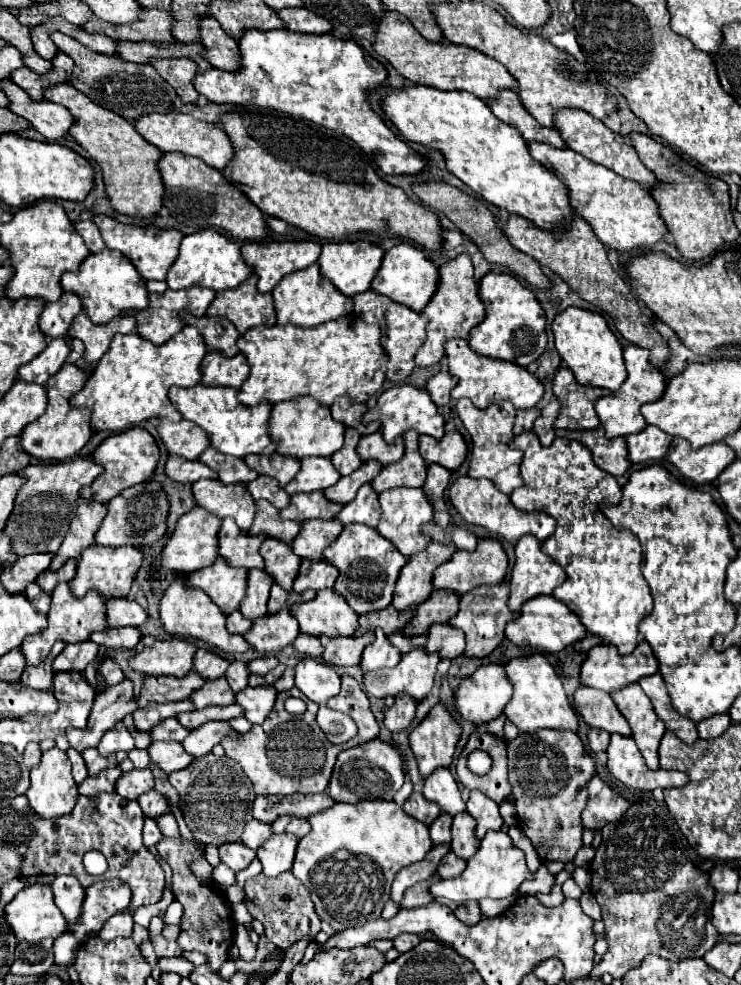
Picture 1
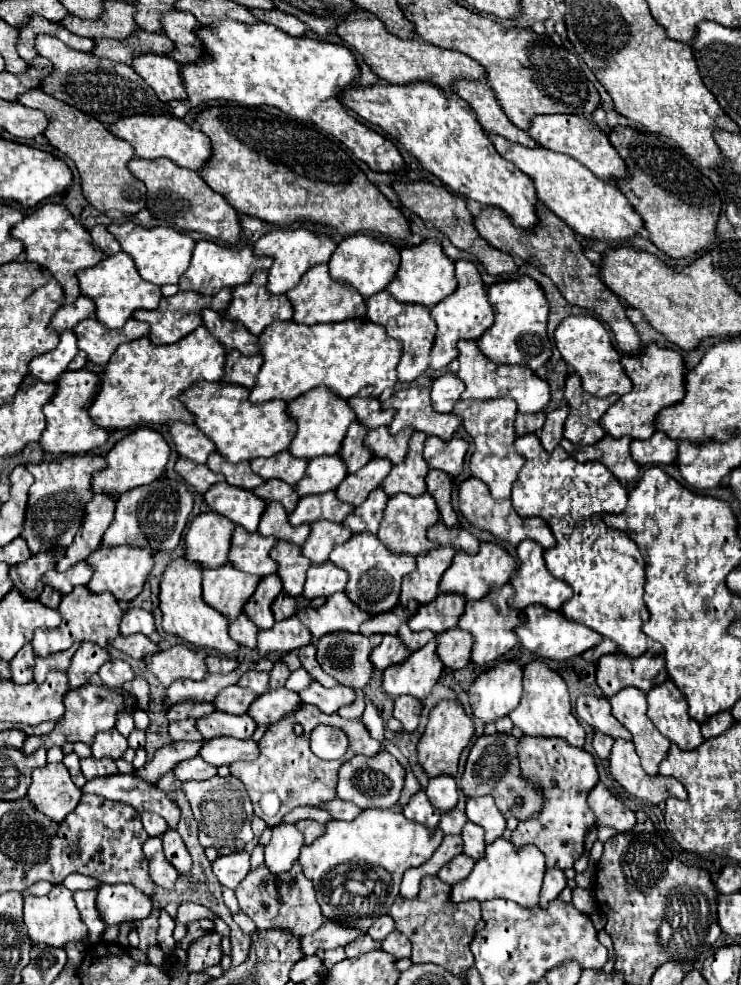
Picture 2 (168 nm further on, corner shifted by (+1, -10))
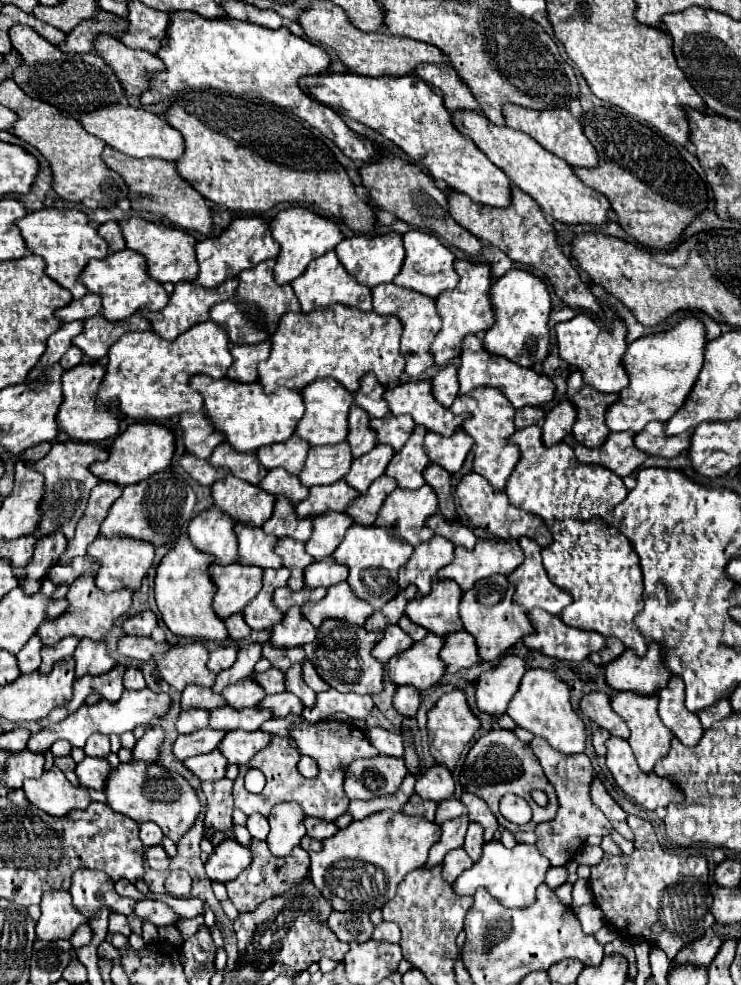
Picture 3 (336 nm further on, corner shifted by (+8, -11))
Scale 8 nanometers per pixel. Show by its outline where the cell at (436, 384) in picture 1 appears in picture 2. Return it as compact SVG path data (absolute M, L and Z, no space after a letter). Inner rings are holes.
M446 373L446 375L438 377L432 383L432 407L434 407L434 411L450 413L454 403L460 399L462 391L464 391L462 381L456 375Z

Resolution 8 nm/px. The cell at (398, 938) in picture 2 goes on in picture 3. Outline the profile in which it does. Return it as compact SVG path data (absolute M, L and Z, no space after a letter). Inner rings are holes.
M381 922L379 926L375 926L373 932L373 940L385 940L385 942L399 942L401 940L401 930L395 922Z

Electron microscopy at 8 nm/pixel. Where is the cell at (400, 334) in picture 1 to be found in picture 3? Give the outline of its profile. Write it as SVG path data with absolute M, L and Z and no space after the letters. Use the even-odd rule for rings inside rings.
M379 284L373 288L373 310L383 316L397 316L403 322L403 336L401 336L401 354L405 356L405 372L411 378L419 378L421 372L431 368L435 364L433 354L431 354L431 342L433 336L441 328L441 318L437 314L437 306L433 298L427 298L415 290L397 286L397 284Z

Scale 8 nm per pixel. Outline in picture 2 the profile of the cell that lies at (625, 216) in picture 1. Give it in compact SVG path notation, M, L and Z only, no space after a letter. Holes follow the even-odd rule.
M490 135L492 143L496 145L496 151L512 161L520 171L530 175L534 179L538 199L556 213L566 225L570 225L578 235L590 237L596 241L628 241L644 229L642 215L630 205L630 201L624 199L622 191L608 181L598 179L594 173L590 173L582 163L576 159L570 159L564 153L552 153L548 149L526 149L520 143L512 143L504 137Z

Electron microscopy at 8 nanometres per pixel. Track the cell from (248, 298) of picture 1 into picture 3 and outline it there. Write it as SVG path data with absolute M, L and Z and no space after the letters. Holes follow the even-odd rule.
M265 260L259 266L239 274L239 288L235 302L239 306L255 304L261 310L261 318L267 318L269 332L275 332L285 312L299 312L301 306L291 284L277 284L273 278L275 260Z

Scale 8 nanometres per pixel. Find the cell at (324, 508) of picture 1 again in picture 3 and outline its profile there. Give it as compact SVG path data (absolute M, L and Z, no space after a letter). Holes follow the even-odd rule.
M339 480L331 486L315 486L311 488L309 492L309 498L299 502L295 506L297 514L301 518L305 516L319 516L323 512L329 512L329 510L337 510L337 512L343 512L347 508L347 504L359 496L359 492L355 492L355 488L351 488L345 480Z

